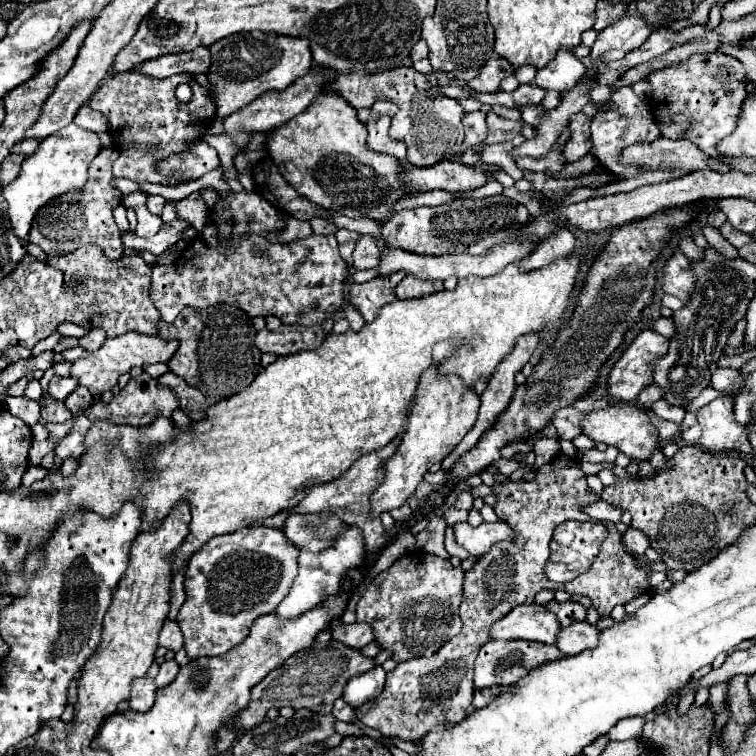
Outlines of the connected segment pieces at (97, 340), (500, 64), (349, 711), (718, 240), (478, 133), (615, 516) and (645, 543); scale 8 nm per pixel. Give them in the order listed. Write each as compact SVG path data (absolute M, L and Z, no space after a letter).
M93 328L87 336L83 336L83 338L79 340L79 344L81 344L85 350L97 350L97 348L105 342L105 338L107 338L107 334L105 334L103 328Z
M495 56L489 62L485 62L479 68L479 74L473 80L469 80L467 84L477 92L495 92L499 88L501 80L511 76L513 72L515 72L515 68L505 58Z
M337 698L335 700L335 708L333 708L333 716L337 718L337 720L343 720L343 722L357 722L357 714L355 714L355 710L351 708L351 706L347 706L341 698Z
M705 224L705 226L703 226L703 234L705 234L707 242L709 242L711 246L715 246L715 250L721 250L721 254L727 254L727 258L735 258L735 256L737 256L737 254L735 254L735 248L733 248L731 244L727 244L727 240L719 234L717 228Z
M467 112L463 116L463 128L465 128L465 140L463 140L465 150L481 144L487 136L485 114L483 112Z
M597 500L595 504L589 504L587 506L587 514L593 518L593 520L599 520L599 522L603 522L603 520L611 520L611 522L619 522L619 518L621 518L621 510L619 508L615 508L615 506L611 506L611 504L607 504L605 500Z
M629 526L627 532L623 534L623 542L625 542L625 546L627 546L627 552L633 554L635 558L645 556L645 550L649 548L649 538L647 538L643 532L639 532L639 530L631 528L631 526Z

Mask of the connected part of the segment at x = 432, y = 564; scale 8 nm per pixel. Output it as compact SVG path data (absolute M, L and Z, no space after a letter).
M415 550L409 556L403 556L395 560L387 570L379 572L365 588L363 596L357 602L357 622L367 622L373 626L377 642L383 648L393 650L395 660L411 660L419 656L431 656L435 654L451 636L455 636L461 630L461 618L459 618L459 604L463 598L463 570L453 568L449 560L443 560L439 556L427 554L423 550Z

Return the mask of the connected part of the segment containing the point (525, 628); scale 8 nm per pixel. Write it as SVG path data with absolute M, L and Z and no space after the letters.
M529 604L513 608L505 618L491 626L491 640L537 640L545 644L555 644L561 630L555 614L547 612L543 606Z

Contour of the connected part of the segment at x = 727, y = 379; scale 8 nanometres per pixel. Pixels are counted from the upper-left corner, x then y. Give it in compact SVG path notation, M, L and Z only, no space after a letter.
M717 368L711 376L711 386L715 390L727 390L727 388L739 388L743 382L739 370L733 368Z

